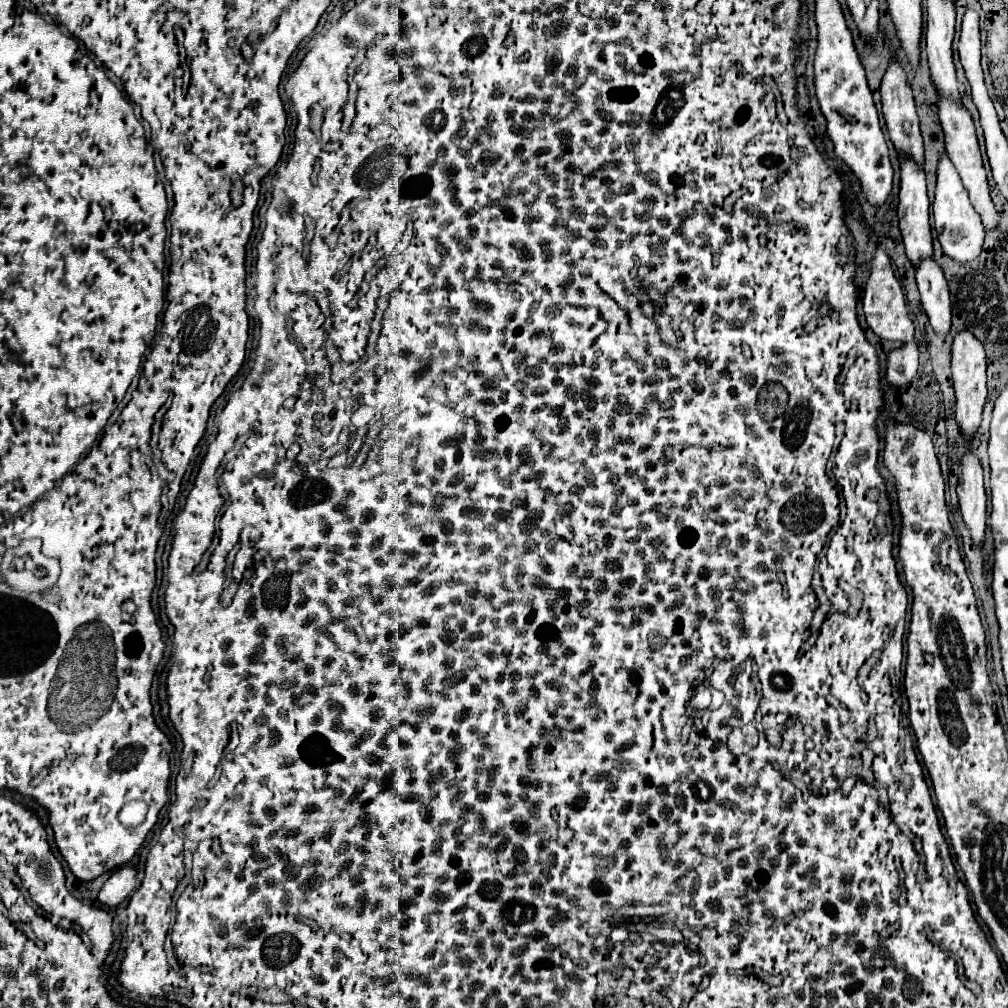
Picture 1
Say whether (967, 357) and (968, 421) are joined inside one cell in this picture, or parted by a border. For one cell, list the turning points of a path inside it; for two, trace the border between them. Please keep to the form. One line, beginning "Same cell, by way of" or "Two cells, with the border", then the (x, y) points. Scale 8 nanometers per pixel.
Same cell, by way of (970, 376), (969, 420)

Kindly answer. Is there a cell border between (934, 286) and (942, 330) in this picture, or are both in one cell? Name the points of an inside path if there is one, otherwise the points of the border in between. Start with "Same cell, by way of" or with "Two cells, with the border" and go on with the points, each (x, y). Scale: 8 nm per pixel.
Same cell, by way of (935, 308)

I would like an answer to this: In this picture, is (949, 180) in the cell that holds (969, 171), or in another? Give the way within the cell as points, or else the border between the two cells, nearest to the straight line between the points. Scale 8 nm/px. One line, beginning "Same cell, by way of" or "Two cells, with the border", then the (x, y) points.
Two cells, with the border (945, 153), (954, 163), (968, 191), (971, 203), (980, 215), (985, 229)

